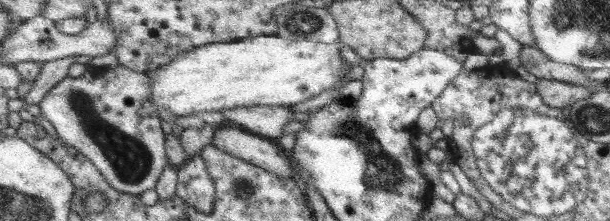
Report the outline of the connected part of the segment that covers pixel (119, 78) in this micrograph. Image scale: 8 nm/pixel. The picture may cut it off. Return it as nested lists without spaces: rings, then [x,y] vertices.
[[[118,65],[104,76],[88,71],[79,78],[67,76],[44,97],[39,106],[42,115],[55,127],[59,139],[73,146],[98,167],[103,178],[115,190],[139,196],[145,190],[156,188],[158,178],[162,176],[161,168],[167,166],[166,136],[161,128],[158,106],[151,100],[151,82],[146,73]]]

